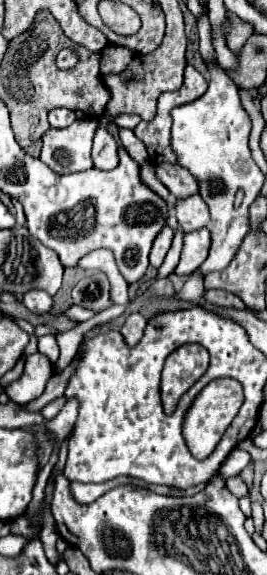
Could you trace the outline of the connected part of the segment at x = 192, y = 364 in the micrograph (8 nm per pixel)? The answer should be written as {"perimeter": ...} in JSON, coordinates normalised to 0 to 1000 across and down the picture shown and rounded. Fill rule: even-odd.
{"perimeter":[[[685,598],[625,619],[603,650],[603,696],[625,722],[655,715],[655,703],[685,682],[723,671],[783,637],[783,616],[760,602]]]}

